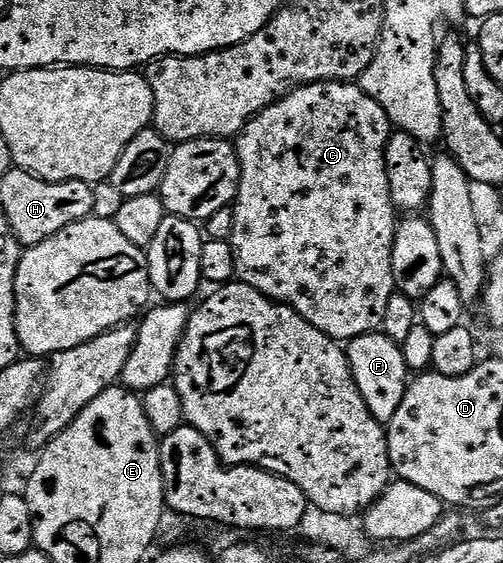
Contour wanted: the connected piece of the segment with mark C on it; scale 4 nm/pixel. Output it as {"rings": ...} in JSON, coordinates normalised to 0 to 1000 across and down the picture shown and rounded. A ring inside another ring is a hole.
{"rings":[[[624,144],[618,151],[602,151],[596,158],[569,165],[565,172],[521,194],[505,211],[491,217],[491,224],[465,252],[467,272],[475,277],[475,337],[467,341],[467,380],[459,385],[455,426],[467,448],[473,497],[519,517],[541,535],[573,542],[577,549],[590,552],[590,560],[598,560],[598,567],[622,574],[630,588],[676,609],[694,609],[706,599],[748,590],[765,567],[765,545],[771,544],[773,531],[789,519],[777,472],[789,373],[773,346],[773,311],[765,297],[769,249],[779,234],[781,224],[765,197],[712,149],[688,144]]]}

